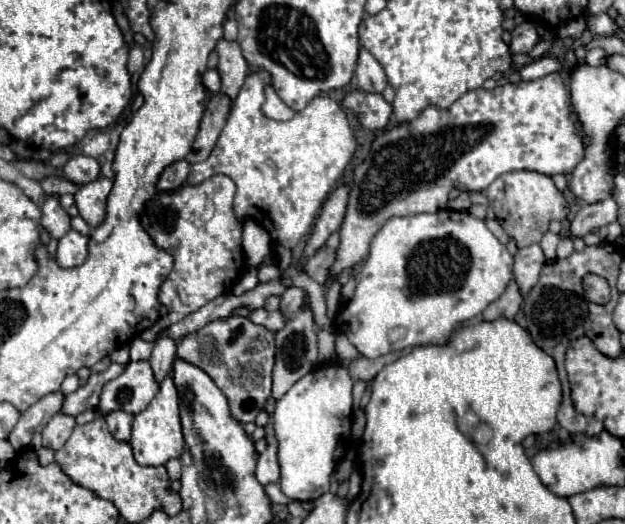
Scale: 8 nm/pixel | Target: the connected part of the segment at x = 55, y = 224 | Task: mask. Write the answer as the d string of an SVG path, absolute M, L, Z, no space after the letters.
M49 196L49 198L43 202L41 208L43 208L41 224L43 224L43 228L45 228L53 238L59 240L63 234L67 234L67 230L71 230L69 214L61 208L57 196Z

